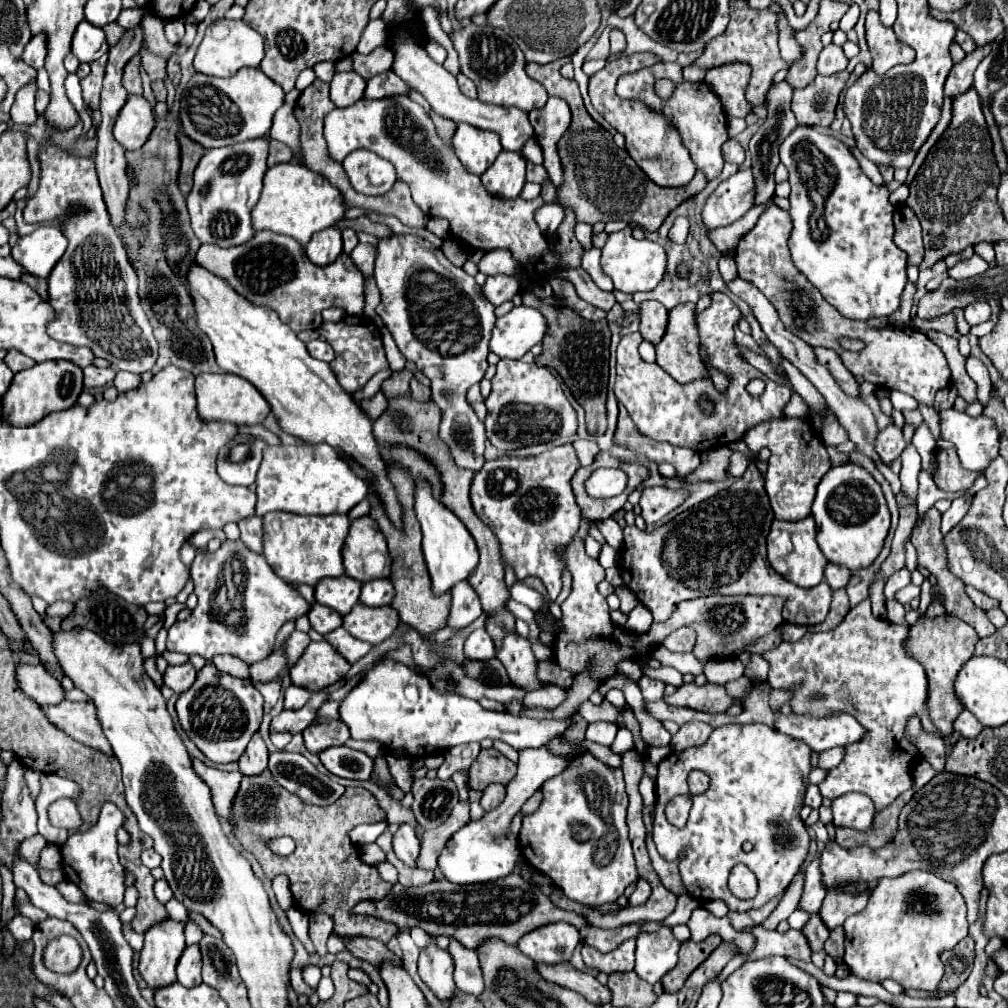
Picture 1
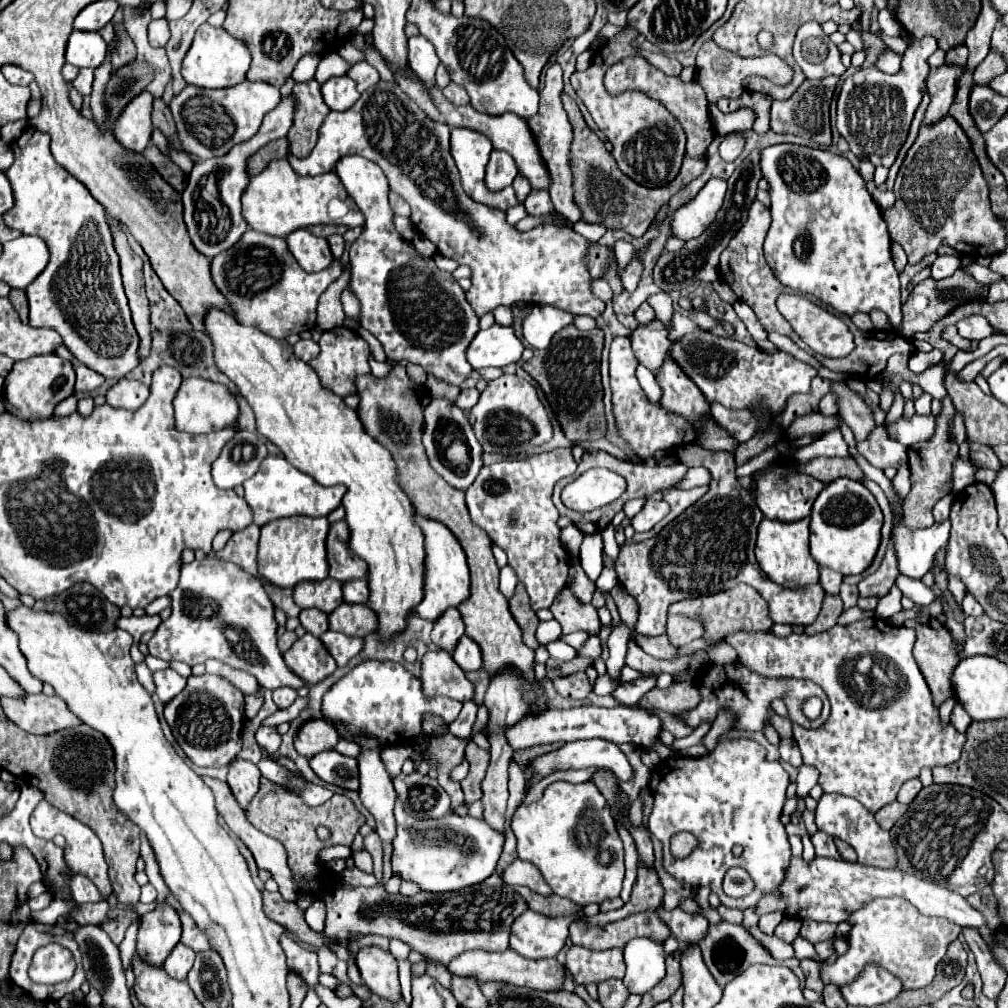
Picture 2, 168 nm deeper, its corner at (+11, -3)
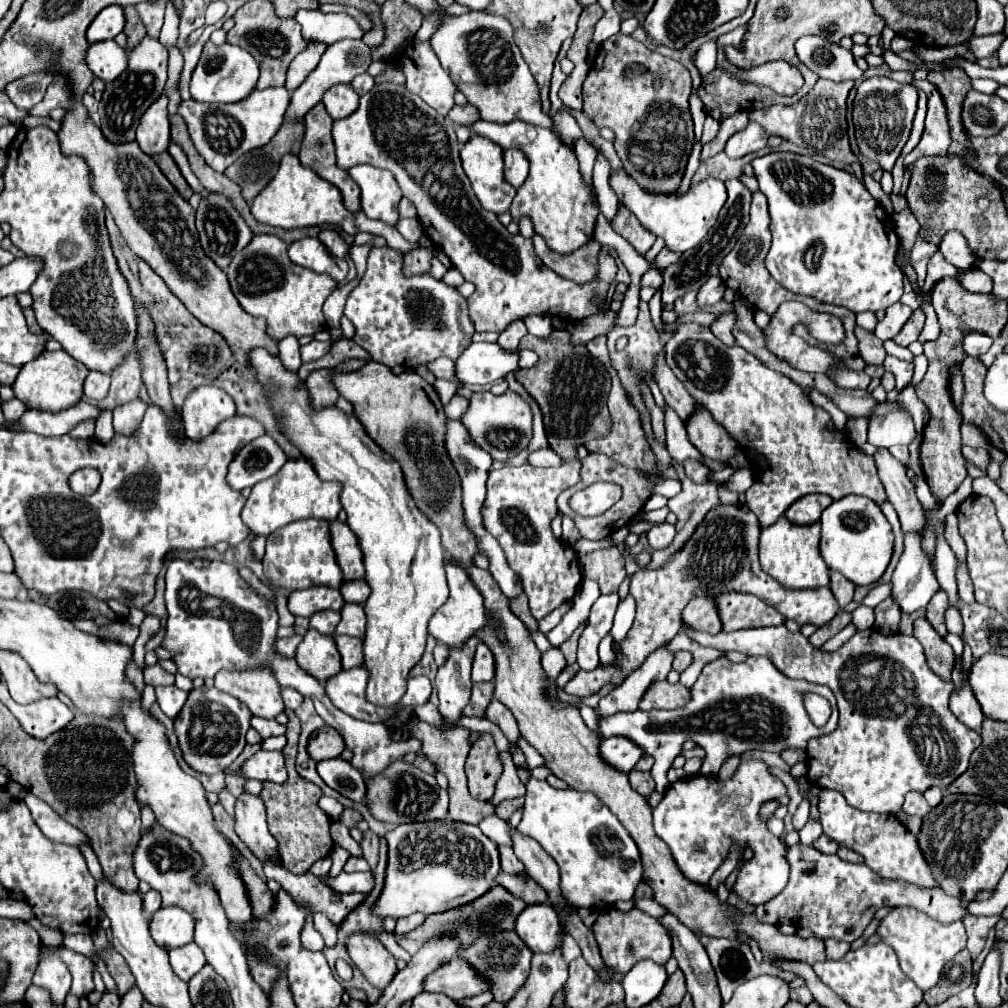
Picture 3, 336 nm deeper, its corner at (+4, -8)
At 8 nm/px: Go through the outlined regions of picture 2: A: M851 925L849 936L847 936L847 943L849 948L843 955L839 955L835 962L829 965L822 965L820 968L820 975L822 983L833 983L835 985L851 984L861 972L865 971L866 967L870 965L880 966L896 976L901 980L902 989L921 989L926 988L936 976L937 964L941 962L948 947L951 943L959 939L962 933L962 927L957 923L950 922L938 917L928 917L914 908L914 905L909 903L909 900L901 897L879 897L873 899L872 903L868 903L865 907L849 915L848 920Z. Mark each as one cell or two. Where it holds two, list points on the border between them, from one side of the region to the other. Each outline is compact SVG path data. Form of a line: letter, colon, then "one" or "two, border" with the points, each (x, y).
A: one

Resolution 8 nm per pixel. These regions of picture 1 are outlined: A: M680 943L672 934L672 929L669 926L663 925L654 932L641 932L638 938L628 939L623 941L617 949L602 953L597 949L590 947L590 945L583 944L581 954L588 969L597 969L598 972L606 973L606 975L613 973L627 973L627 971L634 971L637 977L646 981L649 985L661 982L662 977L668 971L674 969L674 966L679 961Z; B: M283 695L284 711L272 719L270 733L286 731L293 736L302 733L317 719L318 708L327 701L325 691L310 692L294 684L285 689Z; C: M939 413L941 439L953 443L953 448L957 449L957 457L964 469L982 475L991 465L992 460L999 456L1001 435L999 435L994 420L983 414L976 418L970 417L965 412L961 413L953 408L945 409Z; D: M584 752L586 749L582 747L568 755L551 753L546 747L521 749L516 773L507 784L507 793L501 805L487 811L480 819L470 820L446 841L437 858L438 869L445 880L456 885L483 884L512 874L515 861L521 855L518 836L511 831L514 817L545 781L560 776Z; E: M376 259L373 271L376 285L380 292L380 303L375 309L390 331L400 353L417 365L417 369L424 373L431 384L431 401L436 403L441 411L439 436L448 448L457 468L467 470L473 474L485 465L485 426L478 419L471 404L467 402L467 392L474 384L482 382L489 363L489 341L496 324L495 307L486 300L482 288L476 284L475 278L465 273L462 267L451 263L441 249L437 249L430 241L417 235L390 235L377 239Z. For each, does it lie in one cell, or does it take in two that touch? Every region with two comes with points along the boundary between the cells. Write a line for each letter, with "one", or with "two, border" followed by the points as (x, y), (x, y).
A: two, border (636, 938), (634, 954), (633, 970)
B: two, border (312, 692), (307, 701), (299, 708), (284, 709)
C: one
D: one
E: one

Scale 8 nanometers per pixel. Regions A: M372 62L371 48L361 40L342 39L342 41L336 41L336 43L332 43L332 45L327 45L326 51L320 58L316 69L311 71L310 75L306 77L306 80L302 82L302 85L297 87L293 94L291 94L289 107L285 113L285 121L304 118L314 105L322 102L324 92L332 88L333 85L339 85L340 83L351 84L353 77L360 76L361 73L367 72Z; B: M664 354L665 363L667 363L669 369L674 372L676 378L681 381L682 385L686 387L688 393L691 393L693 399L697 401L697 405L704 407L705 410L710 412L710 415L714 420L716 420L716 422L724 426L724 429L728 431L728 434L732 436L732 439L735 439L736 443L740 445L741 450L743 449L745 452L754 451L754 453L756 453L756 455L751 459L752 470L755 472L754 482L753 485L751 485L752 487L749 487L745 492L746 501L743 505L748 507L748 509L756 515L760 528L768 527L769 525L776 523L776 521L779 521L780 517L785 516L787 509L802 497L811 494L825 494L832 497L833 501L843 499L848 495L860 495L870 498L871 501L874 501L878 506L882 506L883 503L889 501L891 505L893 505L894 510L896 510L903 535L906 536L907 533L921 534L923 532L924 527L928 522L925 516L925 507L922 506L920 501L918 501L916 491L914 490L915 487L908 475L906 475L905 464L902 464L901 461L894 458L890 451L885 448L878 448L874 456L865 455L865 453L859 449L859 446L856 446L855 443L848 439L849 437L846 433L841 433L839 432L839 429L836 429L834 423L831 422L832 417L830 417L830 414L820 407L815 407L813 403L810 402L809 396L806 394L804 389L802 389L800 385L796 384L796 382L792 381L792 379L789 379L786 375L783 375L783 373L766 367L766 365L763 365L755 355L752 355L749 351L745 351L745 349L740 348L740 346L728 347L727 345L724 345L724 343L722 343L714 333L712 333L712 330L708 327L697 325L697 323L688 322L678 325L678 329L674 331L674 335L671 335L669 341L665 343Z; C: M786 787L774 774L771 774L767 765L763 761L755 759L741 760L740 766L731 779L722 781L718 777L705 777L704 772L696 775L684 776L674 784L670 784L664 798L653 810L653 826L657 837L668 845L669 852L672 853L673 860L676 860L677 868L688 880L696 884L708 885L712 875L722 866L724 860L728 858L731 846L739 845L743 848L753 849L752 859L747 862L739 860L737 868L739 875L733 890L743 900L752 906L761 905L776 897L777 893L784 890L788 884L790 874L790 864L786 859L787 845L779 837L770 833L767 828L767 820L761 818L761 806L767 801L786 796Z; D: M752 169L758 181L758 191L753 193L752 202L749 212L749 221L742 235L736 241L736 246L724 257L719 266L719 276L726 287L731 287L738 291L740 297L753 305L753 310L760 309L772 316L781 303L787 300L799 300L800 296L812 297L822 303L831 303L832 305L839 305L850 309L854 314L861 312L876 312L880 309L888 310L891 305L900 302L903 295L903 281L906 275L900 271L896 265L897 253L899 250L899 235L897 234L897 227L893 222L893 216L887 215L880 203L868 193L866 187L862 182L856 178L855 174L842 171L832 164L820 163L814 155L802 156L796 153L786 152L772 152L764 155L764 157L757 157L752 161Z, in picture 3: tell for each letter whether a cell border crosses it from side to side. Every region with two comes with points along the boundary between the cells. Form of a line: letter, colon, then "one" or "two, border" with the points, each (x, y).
A: one
B: two, border (873, 456), (872, 459), (875, 462), (876, 472), (883, 485), (887, 500)
C: one
D: two, border (760, 190), (766, 198), (770, 219), (770, 246), (763, 265), (782, 286), (799, 296)

